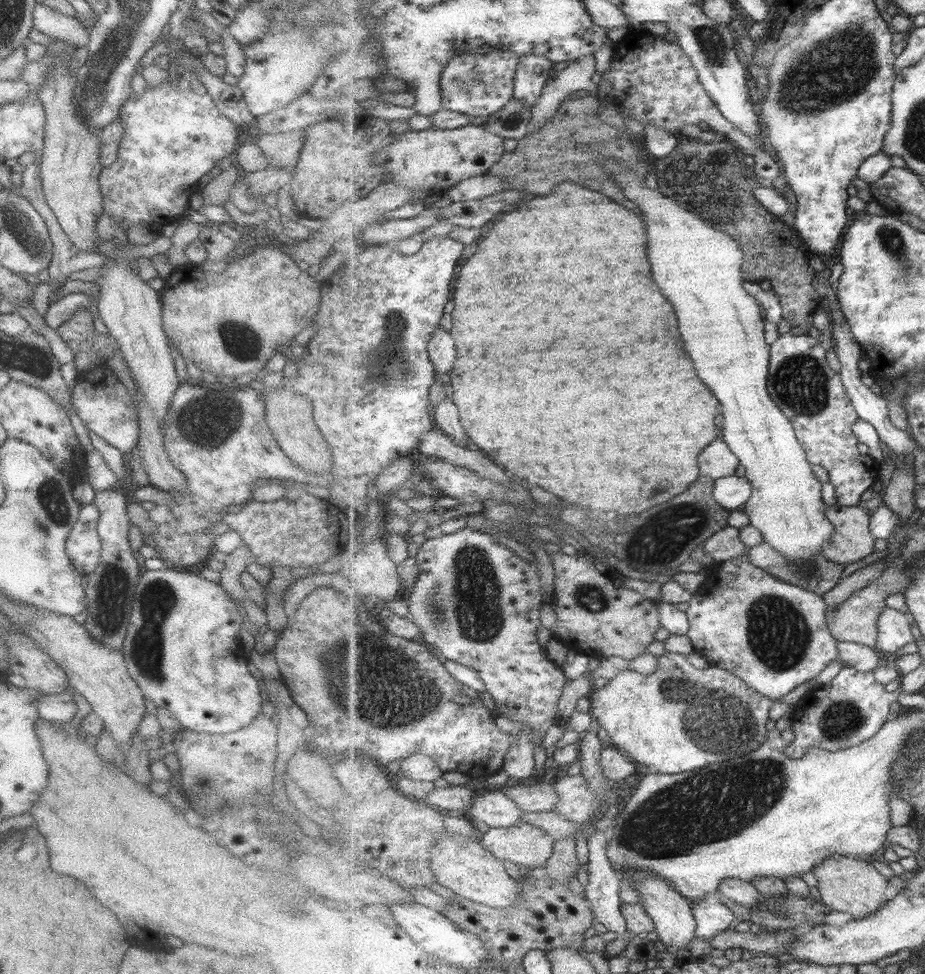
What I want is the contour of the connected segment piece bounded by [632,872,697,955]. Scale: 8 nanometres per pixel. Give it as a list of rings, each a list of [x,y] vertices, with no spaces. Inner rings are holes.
[[[637,872],[632,886],[635,886],[635,890],[639,892],[639,904],[654,920],[655,932],[665,946],[678,955],[682,950],[688,949],[689,944],[693,942],[693,938],[697,934],[697,919],[694,915],[693,902],[684,898],[683,894],[679,894],[679,891],[675,890],[667,880],[656,875],[648,876]]]

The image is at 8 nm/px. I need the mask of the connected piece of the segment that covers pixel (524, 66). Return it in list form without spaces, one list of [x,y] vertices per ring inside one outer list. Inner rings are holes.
[[[537,54],[520,57],[519,69],[517,69],[514,98],[531,105],[531,108],[539,102],[543,89],[553,77],[553,64],[551,59]]]

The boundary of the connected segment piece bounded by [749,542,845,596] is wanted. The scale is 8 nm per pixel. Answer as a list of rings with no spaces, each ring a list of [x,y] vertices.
[[[767,542],[750,548],[749,554],[755,566],[763,568],[773,577],[823,596],[839,584],[845,568],[844,564],[827,560],[823,551],[807,562],[789,562],[789,558]]]

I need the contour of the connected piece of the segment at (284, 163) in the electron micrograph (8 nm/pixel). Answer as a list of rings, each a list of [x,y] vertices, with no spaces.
[[[303,130],[291,133],[257,136],[255,144],[270,161],[271,168],[291,169],[298,162],[304,144]]]

